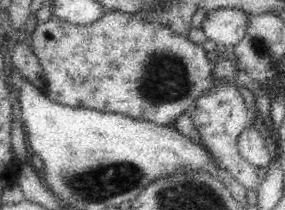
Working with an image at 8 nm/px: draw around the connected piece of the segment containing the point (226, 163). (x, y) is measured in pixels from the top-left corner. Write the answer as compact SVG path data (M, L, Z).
M219 52L212 63L212 86L202 96L195 100L190 111L194 126L198 130L203 144L209 152L222 165L226 172L230 173L246 192L259 192L261 178L254 172L254 167L242 158L238 152L238 136L243 130L252 126L249 112L244 105L244 98L240 95L238 87L238 74L242 70L241 62L234 52Z

